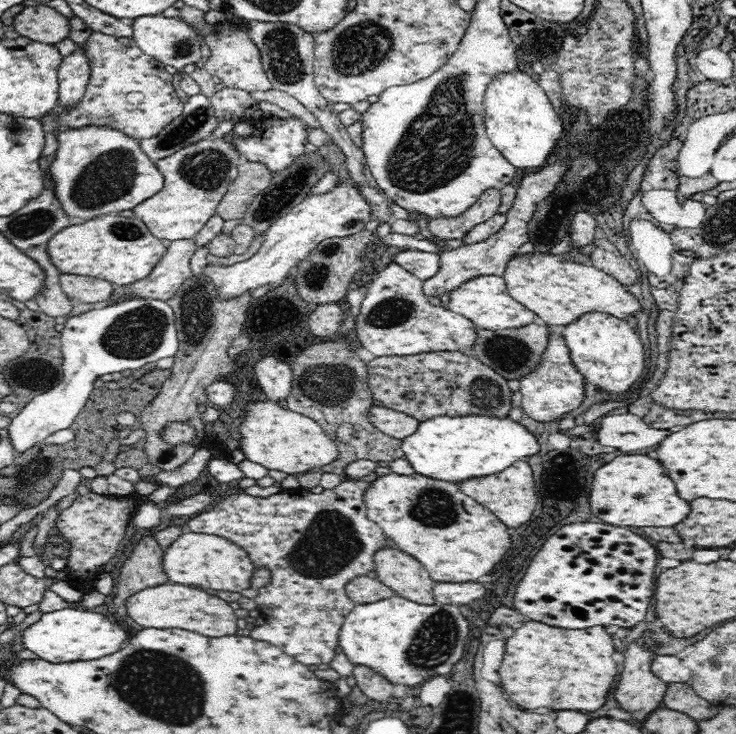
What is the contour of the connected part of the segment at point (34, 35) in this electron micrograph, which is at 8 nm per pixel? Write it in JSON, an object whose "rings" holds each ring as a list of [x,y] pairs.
{"rings":[[[47,5],[24,7],[13,16],[12,29],[32,40],[53,45],[70,34],[69,18]]]}

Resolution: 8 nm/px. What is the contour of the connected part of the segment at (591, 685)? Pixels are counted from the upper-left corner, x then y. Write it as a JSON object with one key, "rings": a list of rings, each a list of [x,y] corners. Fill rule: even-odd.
{"rings":[[[526,622],[516,628],[514,636],[506,638],[506,654],[502,666],[498,670],[500,684],[508,698],[522,706],[524,710],[536,708],[550,708],[550,710],[580,710],[580,712],[594,712],[604,706],[608,692],[614,686],[614,678],[618,676],[618,664],[612,660],[614,646],[610,634],[606,633],[606,626],[595,626],[586,630],[564,630],[552,628],[540,622]]]}

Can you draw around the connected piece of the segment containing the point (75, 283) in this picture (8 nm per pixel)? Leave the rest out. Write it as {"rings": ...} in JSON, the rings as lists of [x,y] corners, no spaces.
{"rings":[[[60,274],[58,282],[70,298],[78,298],[82,302],[92,302],[96,305],[108,300],[116,287],[108,280],[76,274]]]}

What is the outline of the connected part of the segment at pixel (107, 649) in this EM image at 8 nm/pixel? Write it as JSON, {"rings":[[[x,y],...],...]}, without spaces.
{"rings":[[[63,608],[43,613],[34,624],[22,631],[23,647],[48,662],[97,660],[116,652],[126,642],[126,632],[106,616],[86,609]]]}

